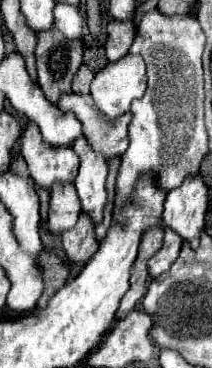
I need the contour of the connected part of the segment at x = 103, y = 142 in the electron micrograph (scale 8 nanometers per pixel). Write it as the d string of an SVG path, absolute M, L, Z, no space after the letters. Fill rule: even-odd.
M64 94L58 102L62 112L74 112L74 116L82 122L88 144L94 152L102 154L106 160L122 156L128 148L128 122L130 112L122 114L116 120L106 120L102 112L96 108L92 96L80 94Z

